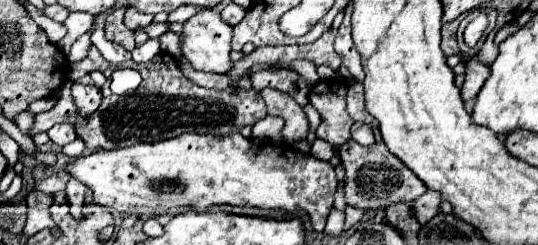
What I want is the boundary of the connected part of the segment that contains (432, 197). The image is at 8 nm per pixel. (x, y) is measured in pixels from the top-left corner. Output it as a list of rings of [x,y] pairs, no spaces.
[[[428,190],[426,194],[422,194],[418,200],[412,202],[412,208],[416,212],[416,218],[420,224],[426,224],[430,218],[434,218],[434,214],[440,212],[440,204],[444,202],[442,194],[438,194],[436,190]]]

